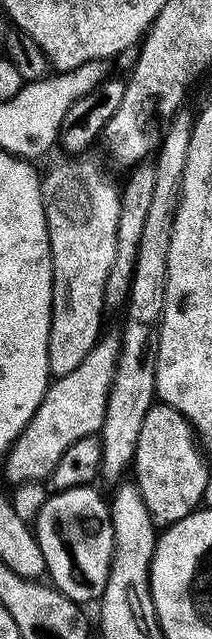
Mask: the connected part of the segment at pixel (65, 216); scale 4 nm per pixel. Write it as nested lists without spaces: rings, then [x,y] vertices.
[[[64,156],[43,175],[40,191],[44,197],[44,211],[48,221],[48,239],[52,253],[52,315],[48,337],[48,372],[59,376],[74,372],[82,360],[86,360],[102,337],[100,325],[104,322],[106,307],[106,276],[110,276],[110,264],[114,264],[114,248],[118,236],[118,212],[120,211],[120,186],[100,167],[96,158],[88,156]]]

